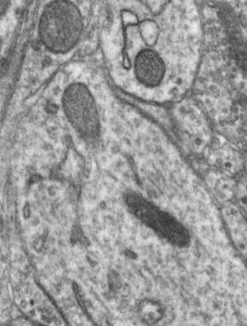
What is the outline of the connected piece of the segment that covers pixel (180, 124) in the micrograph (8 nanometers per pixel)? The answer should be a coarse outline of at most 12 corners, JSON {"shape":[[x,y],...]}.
{"shape":[[187,95],[168,105],[189,157],[215,136],[203,108]]}

